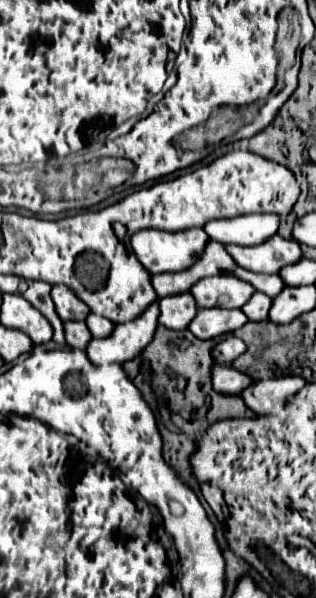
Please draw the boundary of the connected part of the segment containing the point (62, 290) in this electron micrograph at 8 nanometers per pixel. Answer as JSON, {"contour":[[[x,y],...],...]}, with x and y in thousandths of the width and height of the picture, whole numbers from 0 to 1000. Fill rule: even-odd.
{"contour":[[[174,477],[161,487],[180,527],[199,537],[269,537],[282,527],[282,513],[244,497],[231,493],[231,487],[218,487],[218,480],[206,477]]]}

